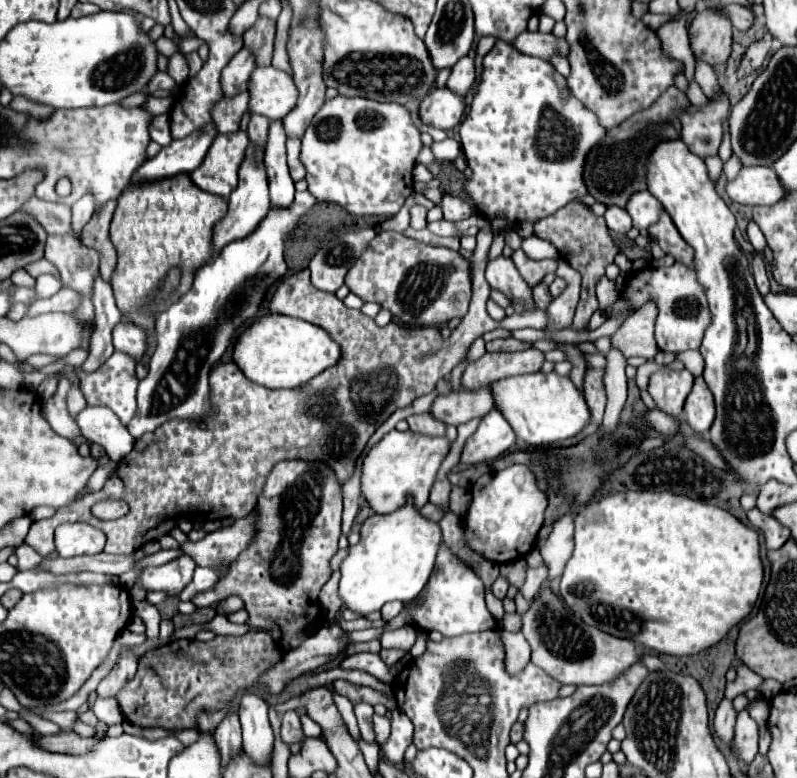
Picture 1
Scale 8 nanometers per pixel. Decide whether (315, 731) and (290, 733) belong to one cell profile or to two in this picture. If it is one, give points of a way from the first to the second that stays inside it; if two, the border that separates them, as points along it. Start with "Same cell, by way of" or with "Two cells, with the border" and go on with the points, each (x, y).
Two cells, with the border (301, 713), (300, 721), (302, 724), (303, 733), (305, 734), (306, 738)

